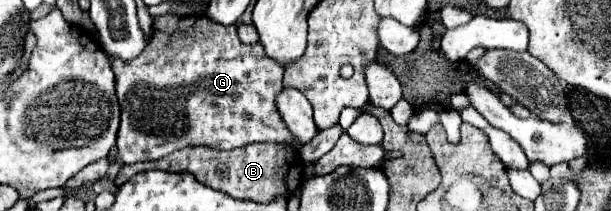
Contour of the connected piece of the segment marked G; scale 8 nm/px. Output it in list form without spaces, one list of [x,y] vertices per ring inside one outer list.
[[[158,16],[152,24],[152,40],[146,50],[128,64],[120,64],[112,58],[116,74],[116,96],[122,108],[122,122],[118,130],[118,156],[124,164],[136,164],[142,160],[160,160],[186,146],[208,146],[216,150],[232,150],[254,142],[288,144],[288,148],[300,150],[300,144],[292,144],[288,128],[276,112],[276,92],[282,86],[284,68],[272,64],[258,44],[240,44],[236,26],[222,26],[208,16]]]

